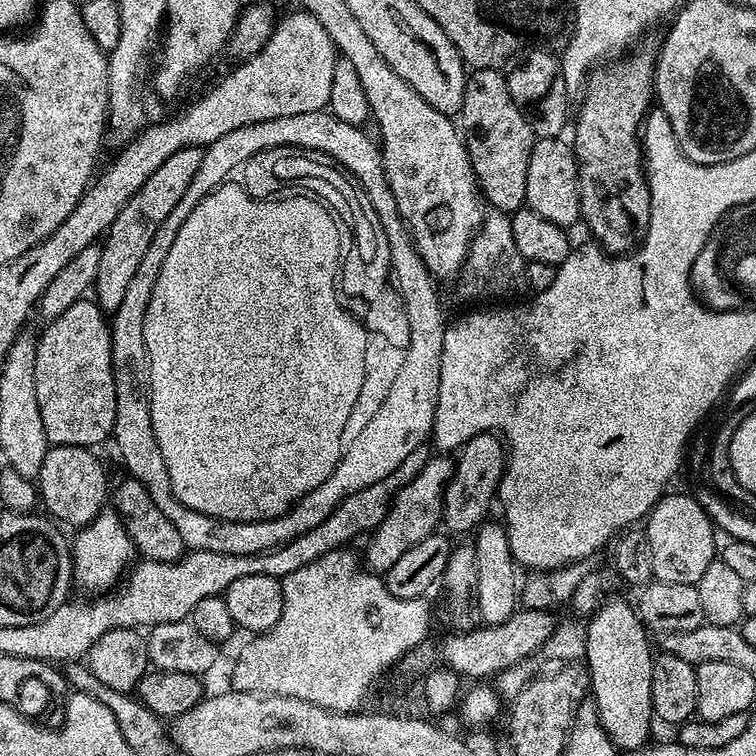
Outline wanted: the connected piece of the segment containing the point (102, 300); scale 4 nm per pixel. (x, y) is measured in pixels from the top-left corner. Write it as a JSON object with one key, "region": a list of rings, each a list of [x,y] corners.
{"region":[[[183,148],[178,154],[170,154],[142,186],[138,186],[138,194],[122,206],[118,218],[108,227],[102,240],[102,258],[98,261],[98,274],[94,285],[94,299],[99,304],[101,311],[111,314],[122,306],[122,297],[126,294],[126,286],[134,279],[134,270],[142,263],[142,254],[150,247],[158,226],[166,222],[170,210],[174,210],[178,198],[186,194],[186,186],[194,179],[198,165],[202,162],[202,151],[198,148]]]}

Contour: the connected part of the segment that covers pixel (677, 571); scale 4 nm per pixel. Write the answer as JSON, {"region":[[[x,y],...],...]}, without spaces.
{"region":[[[676,492],[671,496],[671,494],[665,494],[656,501],[655,506],[652,508],[651,512],[648,513],[646,517],[646,531],[648,533],[648,541],[650,542],[650,555],[652,556],[652,561],[654,561],[654,570],[652,571],[653,577],[662,582],[678,582],[679,584],[696,584],[702,578],[702,574],[706,574],[706,566],[710,566],[712,561],[717,559],[718,556],[718,543],[716,544],[716,536],[718,537],[717,529],[714,527],[712,519],[706,514],[706,510],[702,510],[702,506],[698,501],[696,501],[695,495],[688,494],[688,496],[683,496],[682,493]]]}

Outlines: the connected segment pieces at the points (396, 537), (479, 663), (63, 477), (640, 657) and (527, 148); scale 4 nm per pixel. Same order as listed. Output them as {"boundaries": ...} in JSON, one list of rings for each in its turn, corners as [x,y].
{"boundaries":[[[[436,454],[428,459],[426,466],[406,486],[396,491],[396,497],[388,508],[386,518],[371,533],[369,548],[362,558],[369,564],[371,571],[376,574],[386,574],[406,550],[418,546],[422,538],[433,535],[441,527],[444,506],[444,492],[451,481],[454,471],[454,460],[448,454]]],[[[525,607],[518,610],[506,622],[501,624],[484,624],[477,626],[470,632],[452,634],[440,644],[439,663],[445,668],[452,668],[465,681],[484,682],[493,676],[499,677],[508,668],[515,668],[525,663],[527,656],[543,649],[548,643],[548,637],[554,631],[554,623],[543,608]]],[[[58,444],[49,447],[42,462],[38,477],[39,499],[48,507],[47,515],[61,525],[69,524],[72,530],[85,528],[99,512],[105,511],[104,499],[109,499],[110,484],[104,477],[104,468],[100,465],[97,453],[91,448]]],[[[605,599],[587,617],[583,659],[588,660],[590,696],[596,705],[600,724],[608,731],[608,737],[617,749],[631,750],[649,743],[648,727],[654,724],[650,690],[654,651],[648,641],[650,633],[640,621],[640,613],[631,603],[612,599]]],[[[478,68],[467,73],[458,124],[483,199],[487,203],[489,200],[495,211],[505,214],[525,207],[526,166],[530,166],[534,137],[526,118],[522,118],[522,110],[518,110],[518,106],[514,106],[514,98],[510,98],[503,71]]]]}

